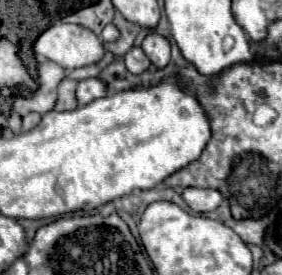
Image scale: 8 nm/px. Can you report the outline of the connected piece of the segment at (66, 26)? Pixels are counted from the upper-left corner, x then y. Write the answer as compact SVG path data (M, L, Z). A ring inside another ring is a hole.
M63 21L47 27L33 43L33 55L49 59L65 69L93 65L103 53L103 43L91 29Z

